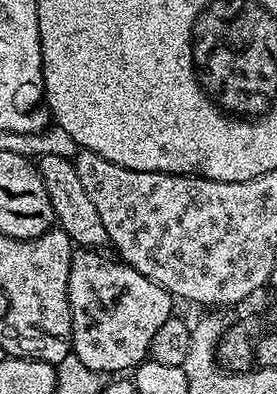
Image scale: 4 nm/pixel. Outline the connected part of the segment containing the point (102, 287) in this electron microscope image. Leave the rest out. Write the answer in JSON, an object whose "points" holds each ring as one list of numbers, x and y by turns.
{"points":[[80,247,70,259,68,298,72,316,72,353,79,361,86,363,90,371,120,375,123,369,135,370,148,357,150,339,154,339,154,334,161,329,162,323,166,323,166,319,174,316,174,298,161,285,134,271,134,267,124,264,115,256,107,257,106,254,99,249]]}

